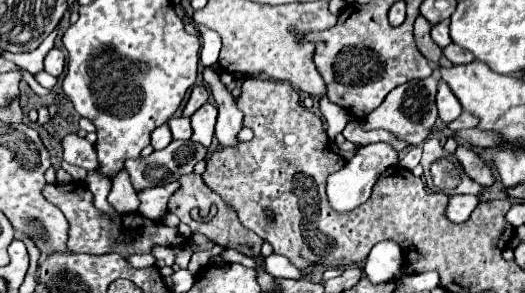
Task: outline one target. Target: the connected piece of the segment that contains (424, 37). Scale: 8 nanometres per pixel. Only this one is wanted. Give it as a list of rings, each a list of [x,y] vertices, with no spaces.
[[[418,16],[414,22],[414,40],[416,46],[420,50],[420,54],[424,54],[424,58],[428,58],[428,62],[432,62],[434,66],[440,66],[440,58],[442,58],[442,50],[432,42],[430,38],[430,24],[426,18]]]

